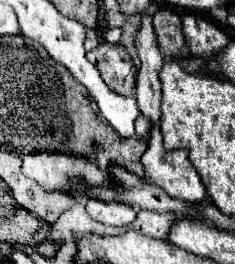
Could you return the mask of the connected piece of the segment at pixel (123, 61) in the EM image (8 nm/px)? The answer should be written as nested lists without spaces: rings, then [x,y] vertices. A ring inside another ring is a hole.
[[[101,42],[87,58],[97,66],[105,84],[121,96],[133,96],[137,84],[137,66],[123,44]]]

